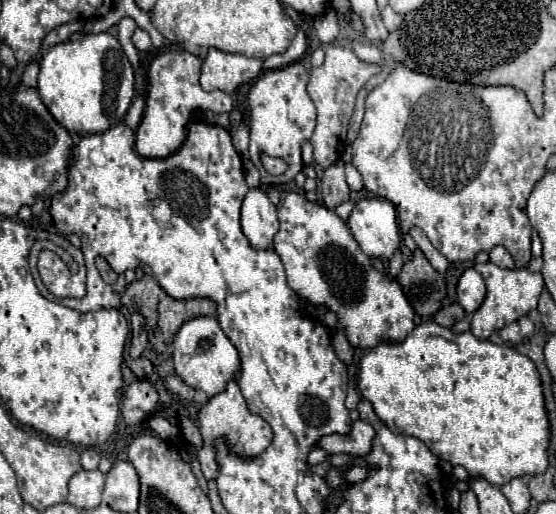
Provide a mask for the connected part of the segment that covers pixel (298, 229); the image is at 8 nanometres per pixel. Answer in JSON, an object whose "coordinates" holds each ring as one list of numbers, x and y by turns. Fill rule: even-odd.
{"coordinates":[[290,192,278,204,280,230,272,250,280,256,290,288,306,302,324,306,338,316,338,326,352,348,372,348,380,340,400,342,414,328,410,308,396,278,372,266,372,258,362,252,346,222,330,208,310,202,304,194]]}

